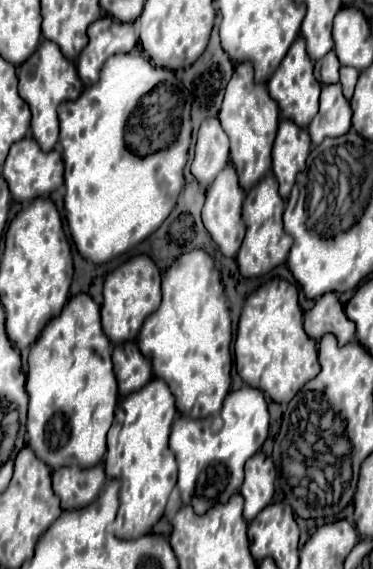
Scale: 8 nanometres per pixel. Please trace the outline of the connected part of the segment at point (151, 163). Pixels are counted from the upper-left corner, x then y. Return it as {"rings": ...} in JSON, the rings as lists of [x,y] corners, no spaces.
{"rings":[[[145,50],[115,54],[103,64],[97,84],[85,88],[77,100],[61,102],[57,108],[61,120],[59,144],[65,162],[67,226],[79,254],[95,264],[109,262],[153,234],[183,190],[191,122],[183,124],[181,138],[175,144],[149,156],[129,152],[123,138],[129,114],[145,96],[145,90],[153,90],[161,78],[173,78],[173,74],[167,68],[157,68]]]}

